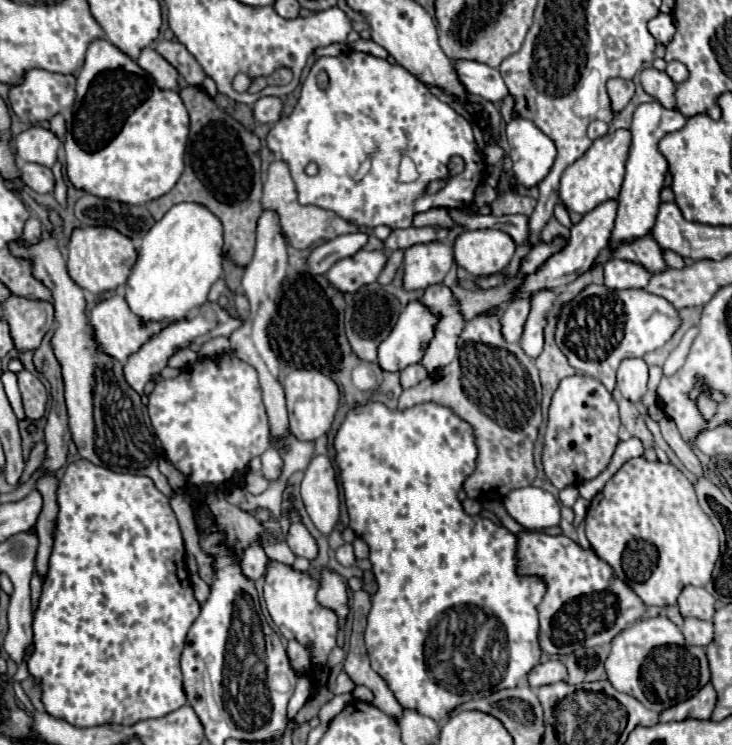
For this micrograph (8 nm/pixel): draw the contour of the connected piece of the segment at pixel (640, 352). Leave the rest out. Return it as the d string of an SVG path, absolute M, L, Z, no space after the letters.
M589 284L575 300L565 304L557 322L555 340L575 370L597 378L607 386L607 390L613 390L615 372L623 358L645 356L647 352L661 348L665 342L671 340L671 336L679 330L679 326L681 326L679 312L669 300L663 300L661 296L655 296L647 290L609 290L607 286Z

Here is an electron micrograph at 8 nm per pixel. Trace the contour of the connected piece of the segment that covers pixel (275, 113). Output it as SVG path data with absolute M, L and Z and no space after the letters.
M265 96L265 98L259 98L251 108L253 108L255 122L259 122L259 124L275 124L281 118L283 104L281 104L279 98Z

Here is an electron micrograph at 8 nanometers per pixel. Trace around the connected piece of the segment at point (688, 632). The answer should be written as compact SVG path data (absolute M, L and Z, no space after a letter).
M685 618L685 624L681 626L681 632L683 632L687 644L707 646L713 640L713 622Z

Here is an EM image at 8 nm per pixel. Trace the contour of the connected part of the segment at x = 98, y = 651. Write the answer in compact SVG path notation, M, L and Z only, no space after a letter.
M77 460L67 466L65 476L59 480L57 490L57 502L59 502L59 518L57 518L57 530L55 530L55 544L53 554L49 560L49 574L43 580L43 594L39 608L35 612L33 620L33 644L35 652L29 660L29 672L31 676L41 678L43 682L43 704L45 710L61 718L73 726L101 726L101 724L123 724L133 726L141 720L149 718L161 718L183 704L187 704L183 684L181 684L181 668L179 668L179 656L185 644L185 636L199 616L199 604L193 596L193 588L189 584L189 574L185 570L185 546L183 536L179 530L179 524L175 520L175 514L169 506L167 496L163 496L155 484L145 476L133 476L133 474L117 474L109 468L95 466L89 460Z

